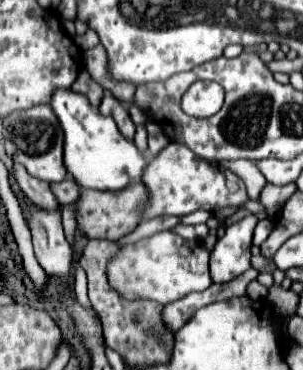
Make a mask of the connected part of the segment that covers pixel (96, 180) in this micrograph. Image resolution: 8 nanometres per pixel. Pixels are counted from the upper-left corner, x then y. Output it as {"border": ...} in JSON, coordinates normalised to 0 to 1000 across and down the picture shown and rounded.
{"border":[[[182,241],[162,289],[215,359],[215,451],[274,511],[393,516],[413,511],[426,489],[465,489],[485,424],[452,403],[446,381],[399,365],[373,316],[333,311],[281,257],[234,241]]]}

